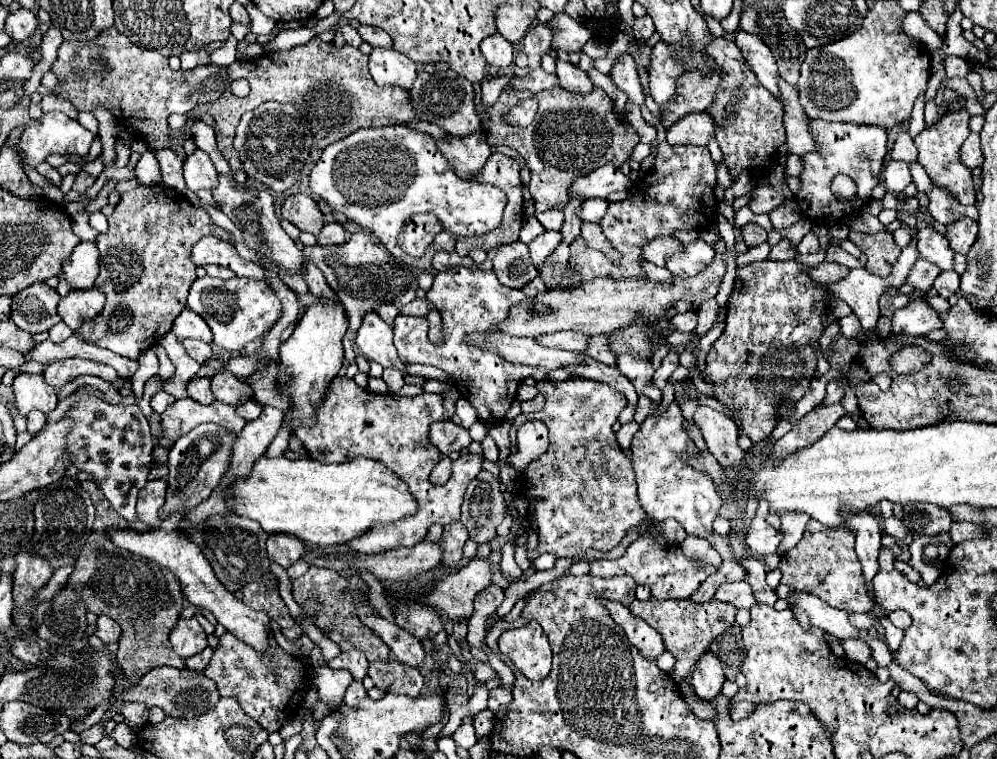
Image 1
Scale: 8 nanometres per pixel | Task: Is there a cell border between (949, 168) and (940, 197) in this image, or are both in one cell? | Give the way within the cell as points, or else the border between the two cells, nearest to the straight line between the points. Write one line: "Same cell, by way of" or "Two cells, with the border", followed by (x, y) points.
Two cells, with the border (934, 185), (947, 188), (965, 206), (975, 205)

